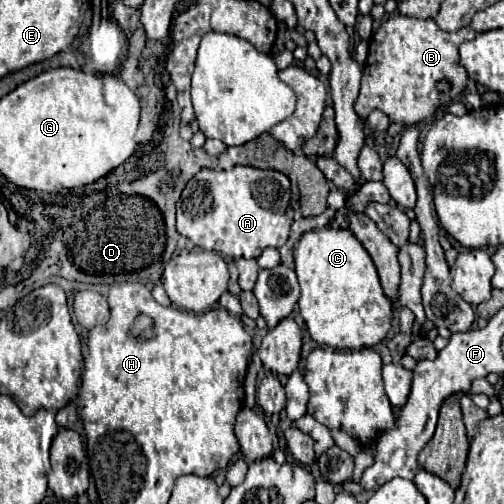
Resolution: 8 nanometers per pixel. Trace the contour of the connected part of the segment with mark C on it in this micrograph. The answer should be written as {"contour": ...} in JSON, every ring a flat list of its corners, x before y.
{"contour":[[350,229,308,231,294,247,296,275,302,289,300,315,316,343,334,349,364,349,380,343,392,323,392,303,380,287,376,267]]}

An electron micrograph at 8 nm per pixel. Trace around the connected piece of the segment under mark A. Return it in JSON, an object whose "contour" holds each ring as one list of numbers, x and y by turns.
{"contour":[[236,165,228,171,202,169,184,187,180,201,176,203,176,229,180,235,192,239,198,247,216,251,230,259,258,259,266,247,282,247,290,234,294,209,290,205,290,179,280,171,256,169]]}

